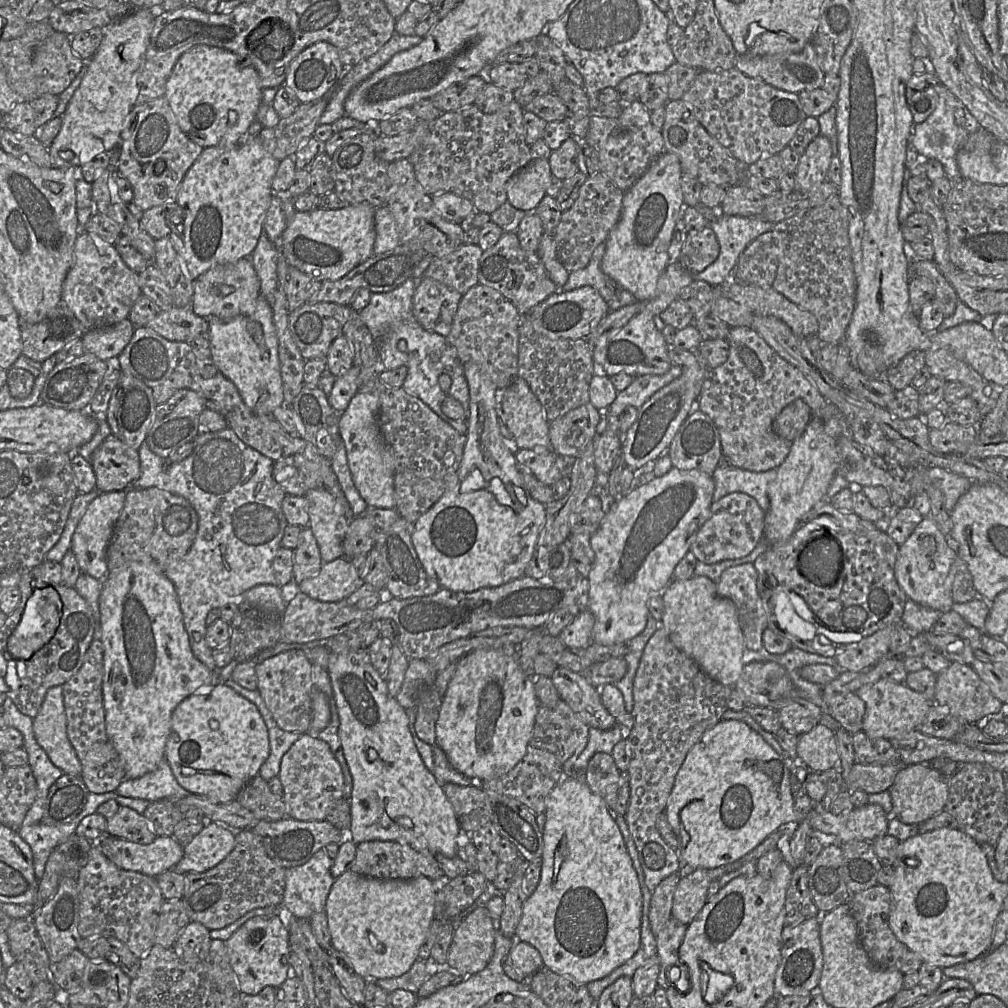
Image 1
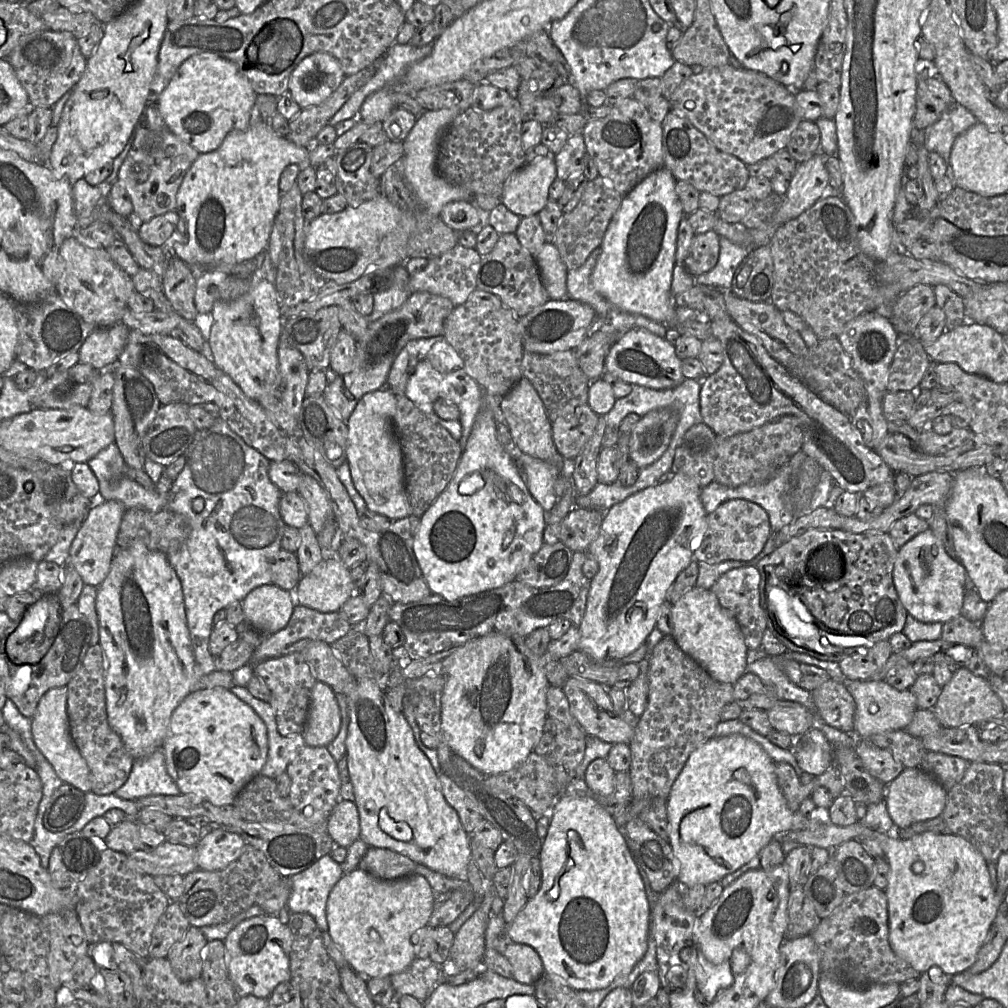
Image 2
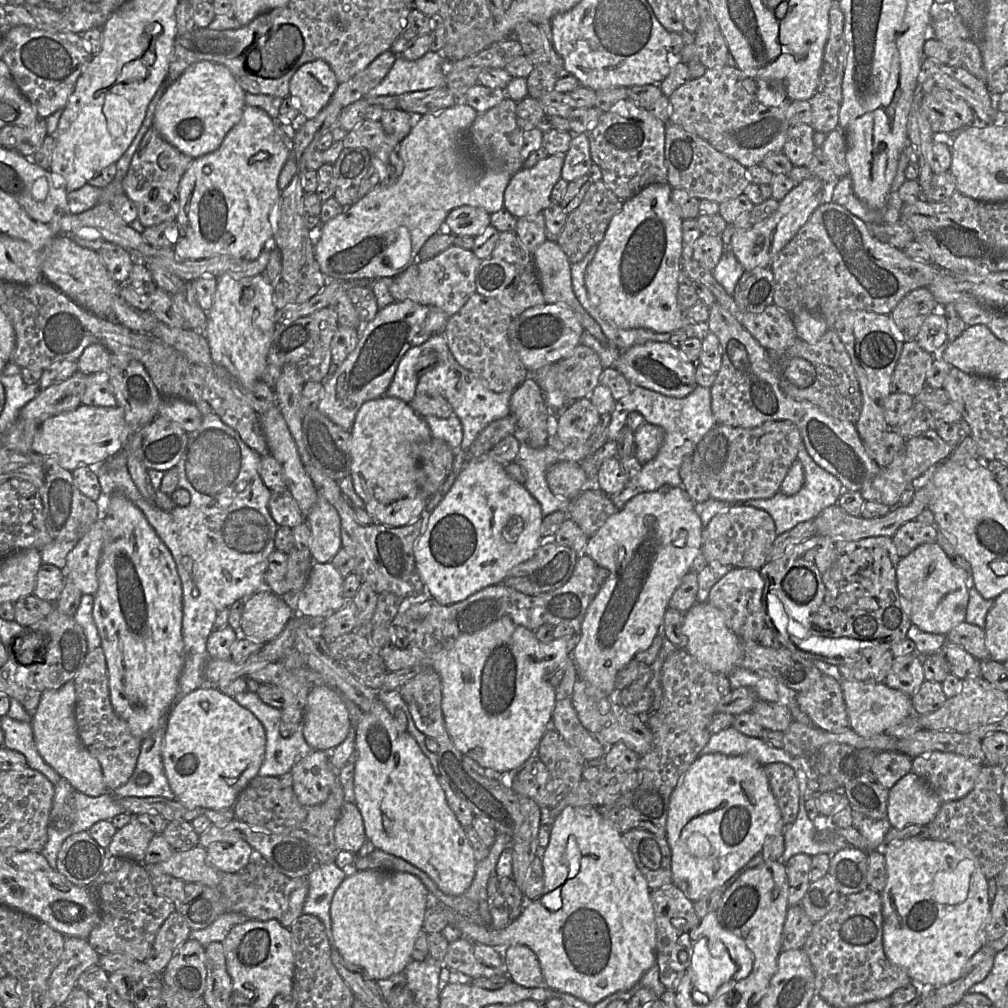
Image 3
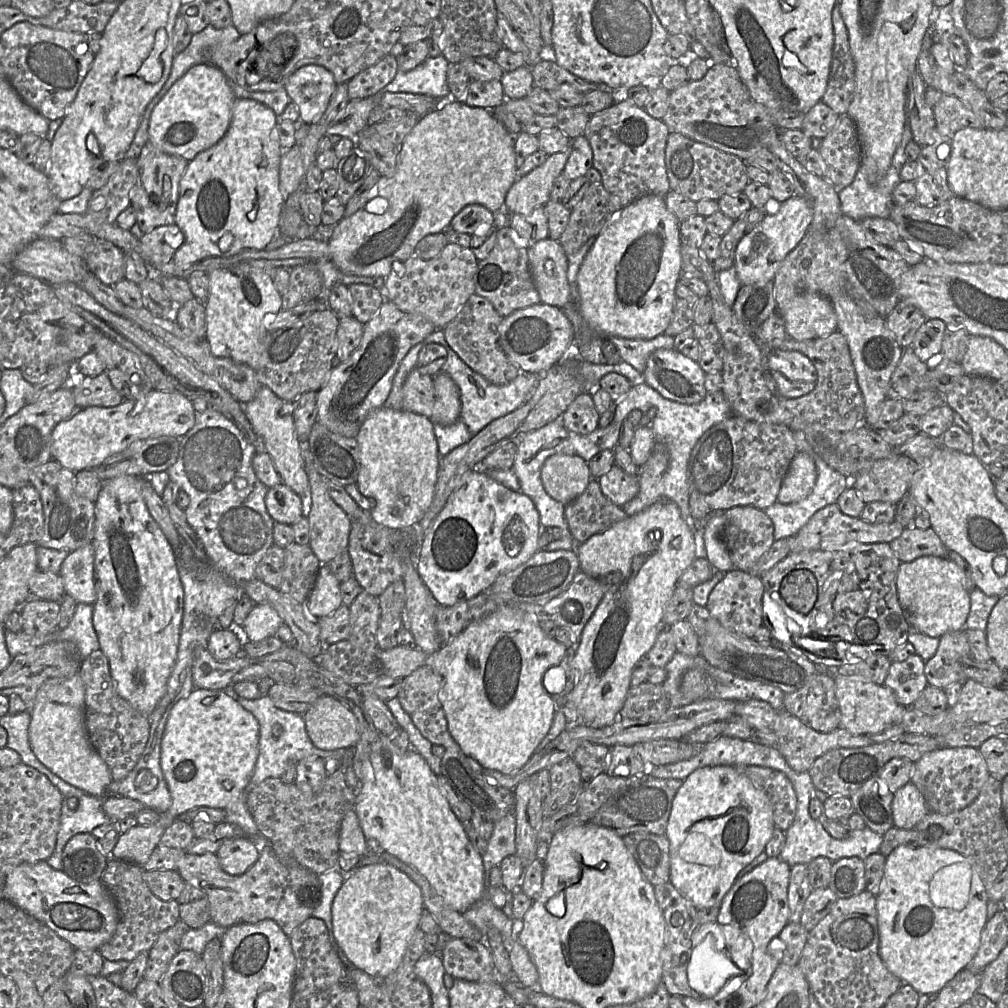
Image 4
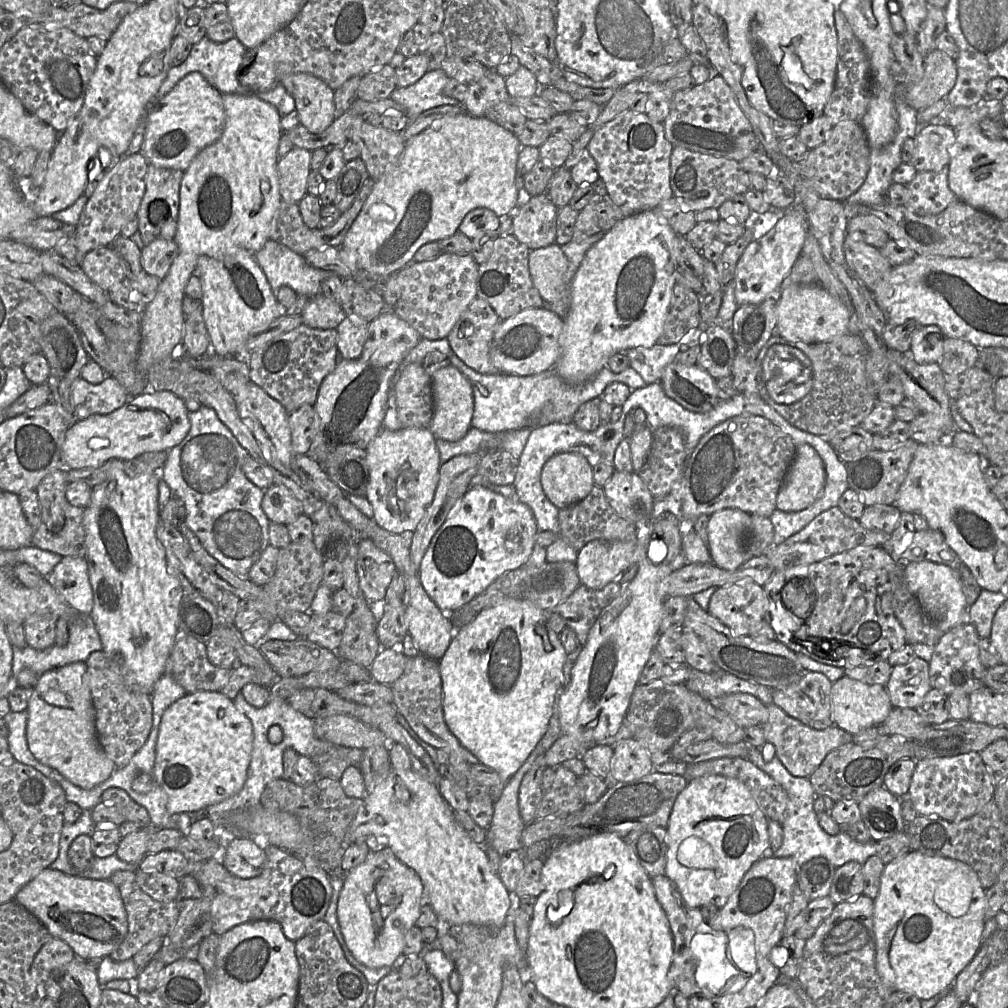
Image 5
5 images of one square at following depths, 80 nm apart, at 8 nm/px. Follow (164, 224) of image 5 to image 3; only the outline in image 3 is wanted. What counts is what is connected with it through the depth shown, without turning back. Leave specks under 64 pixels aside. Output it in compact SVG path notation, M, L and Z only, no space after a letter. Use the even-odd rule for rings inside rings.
M154 125L147 130L121 180L124 193L137 207L137 218L145 228L176 219L179 182L192 160L193 158L168 143Z

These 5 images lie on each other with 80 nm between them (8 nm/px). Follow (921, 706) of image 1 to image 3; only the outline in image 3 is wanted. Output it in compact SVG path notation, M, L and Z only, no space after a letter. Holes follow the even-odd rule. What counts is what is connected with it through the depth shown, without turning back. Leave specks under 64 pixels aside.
M841 678L840 681L849 726L861 736L872 736L886 732L907 719L913 712L911 696L888 687L884 682L858 681Z

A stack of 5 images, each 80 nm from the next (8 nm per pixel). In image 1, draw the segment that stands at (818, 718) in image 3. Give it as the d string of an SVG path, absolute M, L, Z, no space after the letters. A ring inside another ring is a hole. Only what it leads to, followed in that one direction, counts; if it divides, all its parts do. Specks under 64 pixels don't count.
M854 692L823 694L824 702L838 724L849 734L862 731L865 703Z

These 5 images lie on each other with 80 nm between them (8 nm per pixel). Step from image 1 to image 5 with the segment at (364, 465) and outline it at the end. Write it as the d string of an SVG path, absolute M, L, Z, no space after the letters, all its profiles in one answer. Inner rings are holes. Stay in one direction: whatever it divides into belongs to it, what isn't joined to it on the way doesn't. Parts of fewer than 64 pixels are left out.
M405 427L396 431L381 429L366 446L370 480L366 498L370 502L373 520L382 528L397 534L414 532L431 504L439 481L440 455L436 437L430 428Z

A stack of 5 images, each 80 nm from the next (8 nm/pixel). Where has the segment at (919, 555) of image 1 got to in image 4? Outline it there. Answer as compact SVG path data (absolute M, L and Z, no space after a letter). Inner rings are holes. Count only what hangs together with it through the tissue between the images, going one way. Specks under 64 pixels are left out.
M922 556L910 562L901 562L897 572L897 592L911 629L940 638L946 633L966 628L970 596L963 585L963 573L954 561Z

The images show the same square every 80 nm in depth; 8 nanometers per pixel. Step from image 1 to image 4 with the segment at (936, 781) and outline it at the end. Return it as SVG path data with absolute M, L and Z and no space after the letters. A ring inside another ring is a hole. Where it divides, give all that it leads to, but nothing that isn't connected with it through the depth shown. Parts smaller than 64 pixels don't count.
M911 781L893 794L892 815L894 827L912 829L929 812L924 797Z

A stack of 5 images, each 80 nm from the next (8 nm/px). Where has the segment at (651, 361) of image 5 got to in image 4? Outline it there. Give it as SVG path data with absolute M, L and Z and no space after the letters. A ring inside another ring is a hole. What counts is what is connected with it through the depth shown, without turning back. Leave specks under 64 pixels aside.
M665 335L656 336L650 340L628 339L618 336L607 337L616 347L622 362L628 363L643 374L648 357L658 349L673 349L674 337Z

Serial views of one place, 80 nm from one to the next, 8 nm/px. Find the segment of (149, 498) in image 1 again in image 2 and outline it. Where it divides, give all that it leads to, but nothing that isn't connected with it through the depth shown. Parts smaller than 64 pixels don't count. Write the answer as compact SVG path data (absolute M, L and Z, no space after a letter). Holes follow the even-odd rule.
M127 509L121 520L116 550L127 548L140 538L150 550L177 552L190 534L190 525L181 514L168 509L149 512Z

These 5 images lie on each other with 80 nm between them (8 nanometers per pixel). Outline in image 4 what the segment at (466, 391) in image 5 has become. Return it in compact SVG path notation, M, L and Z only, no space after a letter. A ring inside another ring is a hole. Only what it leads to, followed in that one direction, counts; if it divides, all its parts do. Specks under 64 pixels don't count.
M438 372L433 377L435 404L432 416L433 423L451 425L460 419L461 401L457 384L446 373Z

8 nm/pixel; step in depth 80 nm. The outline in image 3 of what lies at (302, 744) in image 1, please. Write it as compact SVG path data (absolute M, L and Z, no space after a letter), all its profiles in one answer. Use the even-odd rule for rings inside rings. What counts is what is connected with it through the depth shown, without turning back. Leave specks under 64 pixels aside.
M313 750L290 770L298 802L314 806L325 802L335 783L335 770L326 751Z

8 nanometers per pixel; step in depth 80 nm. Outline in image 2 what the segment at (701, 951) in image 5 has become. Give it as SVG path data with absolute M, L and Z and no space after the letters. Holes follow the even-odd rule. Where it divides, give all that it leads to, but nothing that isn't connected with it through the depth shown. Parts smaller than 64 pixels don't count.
M698 949L699 964L696 974L697 991L701 992L705 1003L712 1003L719 990L725 990L734 982L734 974L731 970L731 956L726 962L714 964L706 960Z

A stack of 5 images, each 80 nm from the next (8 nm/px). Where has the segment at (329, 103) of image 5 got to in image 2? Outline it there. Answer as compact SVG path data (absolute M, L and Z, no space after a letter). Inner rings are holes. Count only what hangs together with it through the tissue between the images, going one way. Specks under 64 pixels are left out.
M316 52L305 57L294 69L288 90L302 109L321 104L337 89L344 77L339 62L332 55Z

